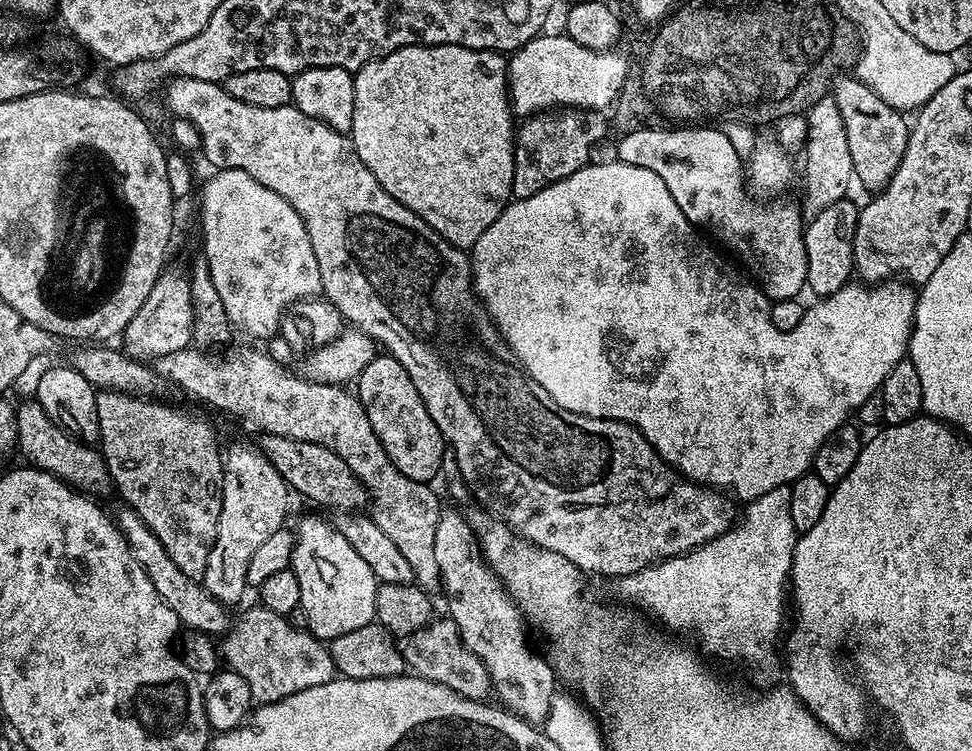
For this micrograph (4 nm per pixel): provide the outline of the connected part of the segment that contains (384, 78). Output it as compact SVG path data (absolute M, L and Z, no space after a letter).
M415 44L414 46L406 46L394 50L390 54L386 54L382 58L378 58L374 62L370 62L366 66L362 66L354 73L352 81L354 82L354 122L352 123L352 131L350 139L354 150L358 154L358 158L362 158L362 162L366 166L366 170L370 170L370 174L374 174L374 178L378 178L378 182L382 186L382 190L386 190L386 194L390 194L399 204L406 206L414 214L418 214L418 218L422 218L422 222L426 222L426 226L430 226L442 238L446 238L446 242L450 242L455 248L463 248L471 250L478 242L478 238L482 238L484 231L498 218L498 214L502 214L502 210L508 207L513 199L512 183L514 182L514 113L508 98L508 60L501 53L487 52L486 50L474 50L466 46L458 46L457 44Z

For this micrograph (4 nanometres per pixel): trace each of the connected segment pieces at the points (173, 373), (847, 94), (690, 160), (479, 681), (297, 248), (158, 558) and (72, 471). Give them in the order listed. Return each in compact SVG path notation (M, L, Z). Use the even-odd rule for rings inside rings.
M189 346L182 350L174 350L174 354L162 354L156 357L154 367L165 382L178 384L184 391L190 392L196 399L220 412L229 412L232 416L245 416L252 424L260 427L261 433L282 434L282 438L298 438L302 442L314 442L318 446L326 446L354 470L354 474L364 483L370 501L370 515L382 530L394 541L394 546L402 550L406 562L410 562L413 581L429 594L441 591L440 571L438 561L434 555L434 533L438 531L438 518L442 511L442 503L436 497L431 483L414 482L414 478L406 478L398 466L382 450L382 442L378 442L378 434L374 434L374 426L370 426L370 418L366 418L366 410L360 404L359 396L348 392L347 387L340 384L323 384L295 376L287 372L282 365L276 364L272 356L259 352L256 348L244 348L241 352L225 351L222 354L213 354L208 350L201 350Z
M852 74L841 75L833 83L830 96L836 101L836 109L842 114L842 122L846 126L846 146L850 146L850 162L854 162L853 177L858 184L860 180L860 184L864 188L872 188L871 190L884 188L890 182L894 170L898 170L898 166L902 162L902 154L906 154L910 131L909 121L904 121L905 117L899 111L884 102L870 86Z
M647 126L625 131L624 137L616 144L615 159L621 164L633 164L646 170L654 170L654 174L658 174L658 178L666 182L670 198L678 202L678 210L682 210L682 214L686 214L688 221L697 229L703 230L709 237L717 236L737 256L735 259L753 272L751 275L755 283L769 301L797 299L801 295L799 292L805 291L808 282L808 263L804 249L806 224L803 219L800 221L801 209L797 205L796 209L792 204L768 204L764 209L756 208L755 202L748 197L745 161L736 153L736 148L726 133L719 132L716 128L708 128L712 126L658 127Z
M442 616L442 619L439 617L422 630L415 632L407 639L402 651L404 663L413 675L438 682L439 685L446 686L463 697L487 701L493 691L492 680L485 664L467 648L461 638L461 631L449 616Z
M222 168L211 174L200 192L200 236L206 242L210 276L233 329L241 328L248 336L275 337L280 331L280 319L291 304L321 295L318 258L314 258L310 234L306 234L306 226L294 206L250 178L250 174L237 168Z
M127 506L121 507L121 509L120 513L115 513L114 519L130 546L130 554L134 554L134 558L138 558L138 566L142 566L142 570L146 570L146 578L150 578L150 582L154 582L154 590L158 590L162 602L166 602L166 606L170 606L170 610L174 610L181 625L194 632L206 632L213 638L227 633L230 627L230 616L228 620L229 609L226 605L218 602L218 598L211 596L201 581L186 578L186 574L182 574L182 570L178 570L174 558L170 558L170 554L166 554L166 546L162 546L162 542L158 542L158 534L154 534L154 530L150 530L150 526L146 526L146 522L142 522L142 518L134 509Z
M28 398L17 403L17 445L19 451L24 451L29 456L31 463L44 472L85 494L97 494L110 488L108 467L103 455L93 445L84 444L75 436L64 431L46 415L36 403L35 399ZM24 403L24 404L21 404Z

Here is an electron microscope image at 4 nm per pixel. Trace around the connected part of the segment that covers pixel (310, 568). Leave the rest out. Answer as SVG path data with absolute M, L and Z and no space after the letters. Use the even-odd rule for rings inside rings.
M308 516L300 525L295 525L296 545L290 565L292 573L298 578L298 591L302 594L300 608L308 619L307 631L318 639L330 642L338 638L338 634L350 634L350 630L359 630L361 626L373 623L376 619L376 575L366 566L366 561L342 538L342 534L336 529L335 523L323 520L320 516Z

